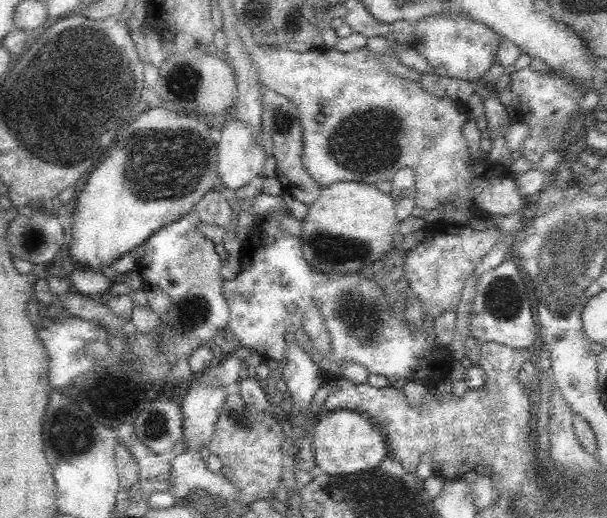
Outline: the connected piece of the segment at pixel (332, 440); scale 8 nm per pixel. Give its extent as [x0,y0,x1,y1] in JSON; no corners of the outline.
[313,409,390,476]

